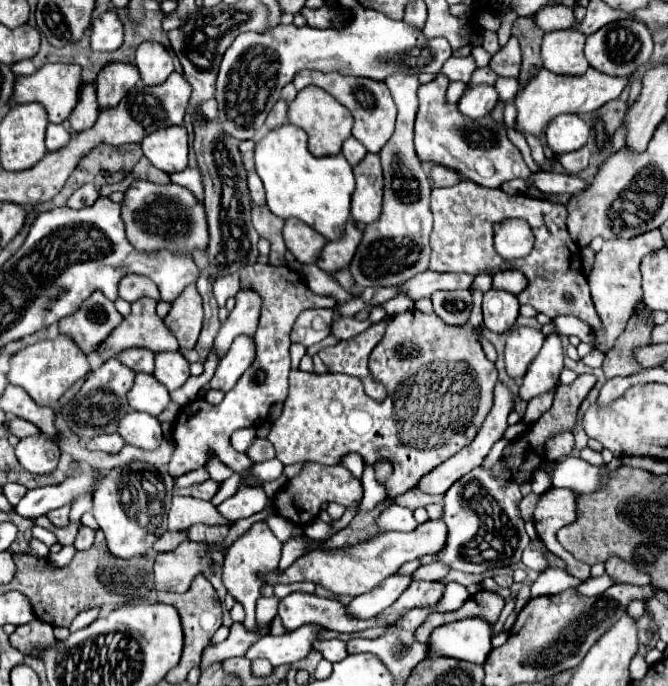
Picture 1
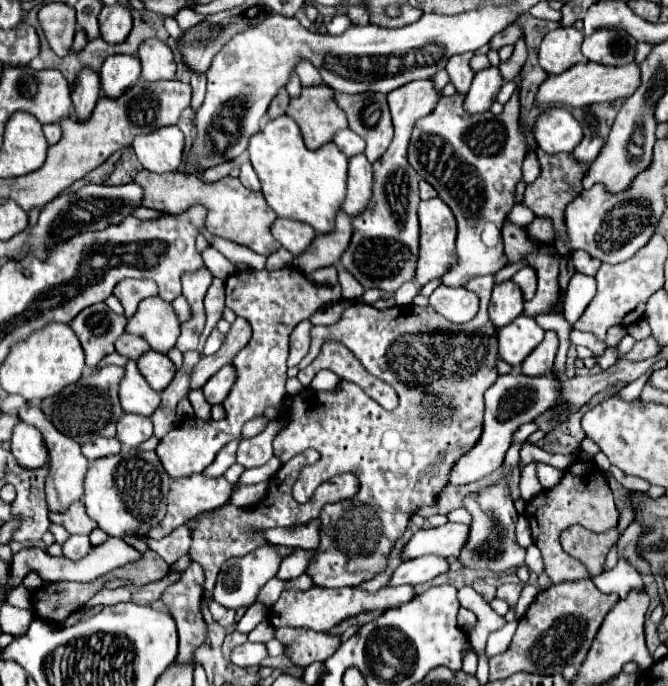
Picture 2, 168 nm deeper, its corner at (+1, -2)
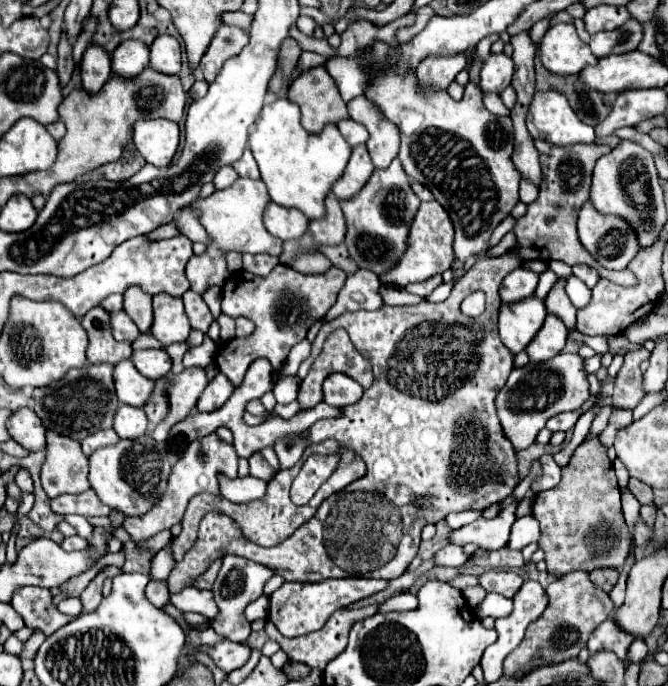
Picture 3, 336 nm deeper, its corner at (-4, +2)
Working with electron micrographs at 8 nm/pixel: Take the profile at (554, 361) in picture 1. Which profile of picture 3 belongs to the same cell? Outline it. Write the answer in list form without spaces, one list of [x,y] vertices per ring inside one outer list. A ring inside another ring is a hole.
[[[552,313],[546,315],[546,321],[542,325],[542,329],[538,331],[538,335],[528,343],[526,353],[530,355],[532,361],[540,363],[540,361],[548,361],[552,357],[556,357],[564,345],[566,345],[566,337],[568,337],[568,329],[566,325]]]

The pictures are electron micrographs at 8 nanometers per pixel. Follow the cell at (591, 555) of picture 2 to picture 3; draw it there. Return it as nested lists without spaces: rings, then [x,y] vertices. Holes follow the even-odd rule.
[[[596,569],[590,573],[590,581],[600,587],[602,591],[610,593],[608,587],[612,587],[616,583],[616,569]]]

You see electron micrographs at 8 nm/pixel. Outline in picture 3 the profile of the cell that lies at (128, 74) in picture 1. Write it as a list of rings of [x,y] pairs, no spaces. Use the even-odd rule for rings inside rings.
[[[130,39],[122,41],[112,53],[112,71],[122,77],[136,77],[142,69],[148,67],[148,45],[142,41]]]

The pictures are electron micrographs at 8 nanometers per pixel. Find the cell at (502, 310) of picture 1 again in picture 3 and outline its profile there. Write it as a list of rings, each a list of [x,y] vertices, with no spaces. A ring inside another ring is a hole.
[[[518,267],[502,281],[500,297],[506,303],[514,303],[514,301],[532,297],[536,291],[536,285],[538,285],[538,273],[534,273],[528,267]]]

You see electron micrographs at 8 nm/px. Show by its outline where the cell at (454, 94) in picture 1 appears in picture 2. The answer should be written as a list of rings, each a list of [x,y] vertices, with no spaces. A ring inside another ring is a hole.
[[[467,52],[465,55],[453,55],[453,59],[449,59],[449,63],[445,67],[457,93],[469,91],[469,85],[473,81],[473,71],[469,69],[469,59],[473,56],[473,52]]]

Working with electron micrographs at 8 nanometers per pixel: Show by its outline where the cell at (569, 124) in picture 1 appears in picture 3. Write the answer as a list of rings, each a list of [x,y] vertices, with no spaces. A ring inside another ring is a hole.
[[[536,91],[534,93],[534,99],[530,103],[530,109],[528,109],[528,117],[526,117],[526,127],[528,127],[528,133],[534,137],[534,139],[544,139],[552,145],[570,145],[570,143],[596,143],[606,144],[612,149],[619,143],[620,139],[616,136],[609,137],[608,139],[598,140],[598,137],[594,135],[594,127],[582,123],[576,113],[572,111],[570,103],[566,101],[566,97],[558,91]]]

